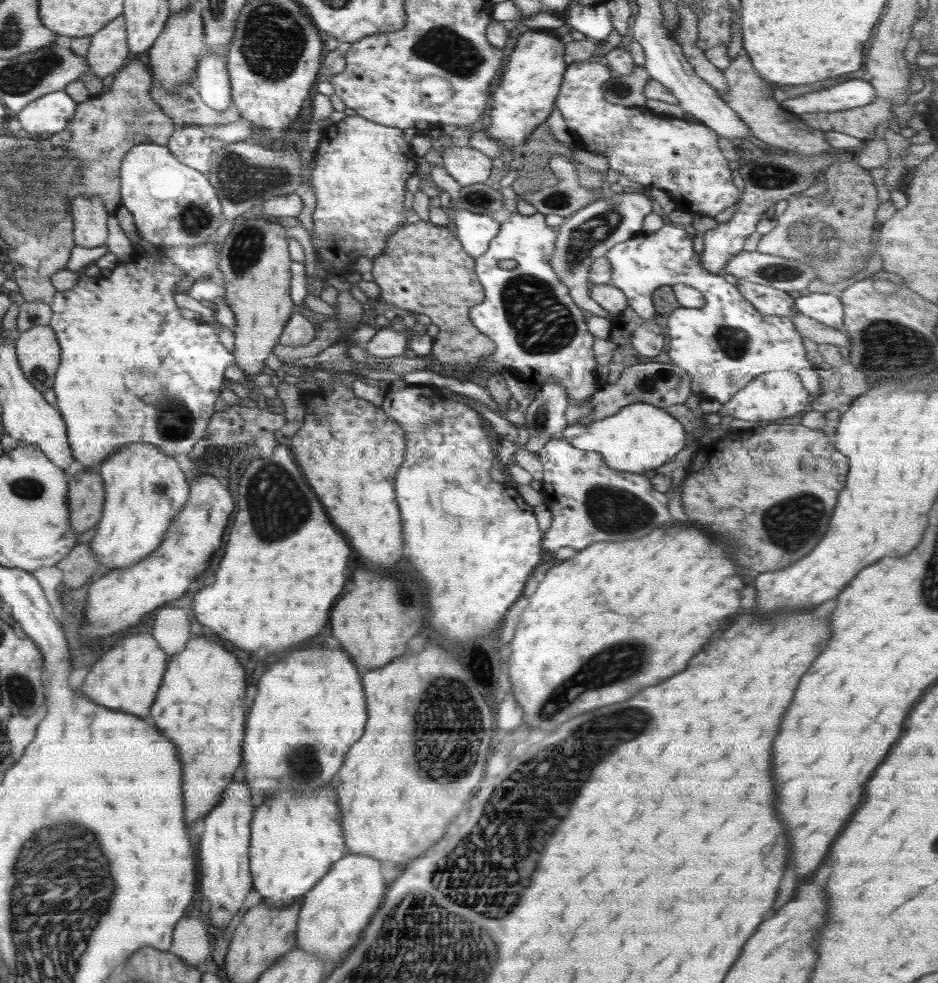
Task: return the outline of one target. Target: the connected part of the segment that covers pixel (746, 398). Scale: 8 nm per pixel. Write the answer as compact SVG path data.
M772 371L761 374L750 381L742 390L718 410L720 416L730 415L744 420L778 420L798 415L806 408L810 398L808 391L802 385L800 377L790 371Z

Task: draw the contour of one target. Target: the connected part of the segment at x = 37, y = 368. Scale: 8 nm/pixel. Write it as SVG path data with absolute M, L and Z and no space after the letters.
M32 326L15 342L19 363L28 382L45 392L55 386L55 374L62 364L62 347L58 336L48 326Z

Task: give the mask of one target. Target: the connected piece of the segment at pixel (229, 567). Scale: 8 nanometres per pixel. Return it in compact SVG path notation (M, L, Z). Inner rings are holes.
M280 441L272 456L256 458L248 464L238 488L238 514L234 518L225 554L215 572L215 581L194 596L192 612L196 624L206 628L206 634L220 638L240 650L266 648L268 654L290 650L314 638L328 622L328 614L336 598L342 594L350 548L344 538L324 516L320 502L310 490L304 474L292 462L288 442Z

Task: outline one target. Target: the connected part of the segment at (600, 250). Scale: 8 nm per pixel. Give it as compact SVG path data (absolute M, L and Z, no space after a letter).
M646 190L634 192L634 194L614 194L603 198L599 202L592 202L584 206L575 214L564 218L554 244L554 254L549 259L549 264L560 277L560 281L568 287L572 300L578 307L592 314L610 319L608 311L602 308L595 300L590 298L590 274L592 264L605 257L612 246L618 242L624 242L641 234L644 216L657 209L654 201Z

